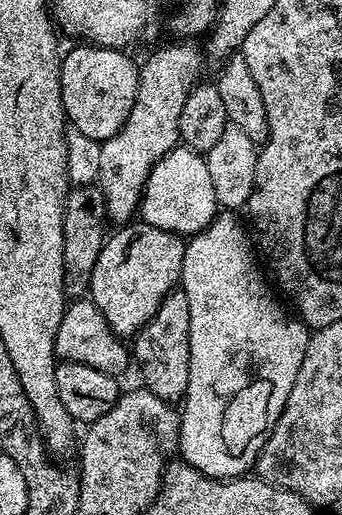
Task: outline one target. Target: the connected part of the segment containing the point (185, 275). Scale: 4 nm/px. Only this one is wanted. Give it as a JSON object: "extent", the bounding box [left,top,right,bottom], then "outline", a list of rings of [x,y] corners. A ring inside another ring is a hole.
{"extent":[179,214,311,481],"outline":[[[218,214],[186,242],[179,284],[180,290],[187,293],[187,305],[191,305],[191,377],[179,407],[179,455],[204,478],[226,481],[254,470],[263,445],[273,435],[283,413],[283,405],[287,405],[287,397],[291,397],[291,385],[299,377],[299,365],[303,365],[311,334],[296,314],[288,315],[277,304],[274,288],[265,284],[257,268],[258,256],[250,232],[246,228],[245,232],[233,215]]]}

